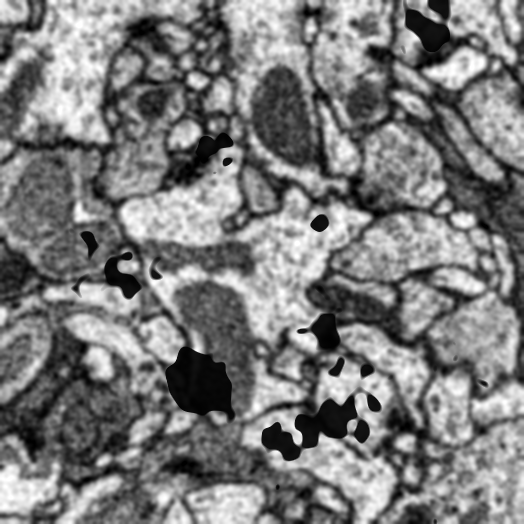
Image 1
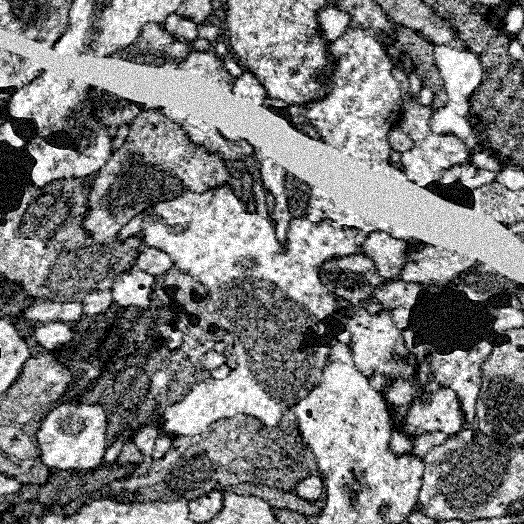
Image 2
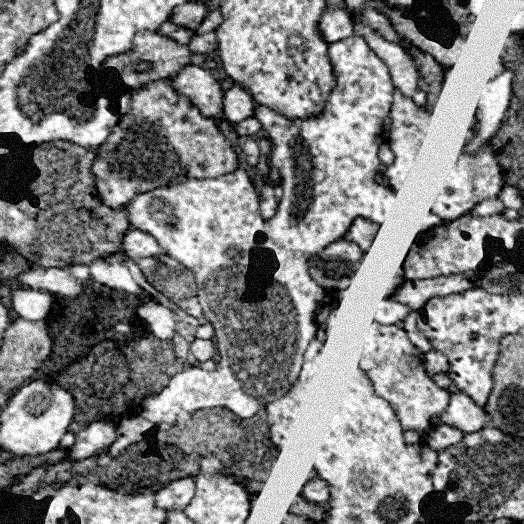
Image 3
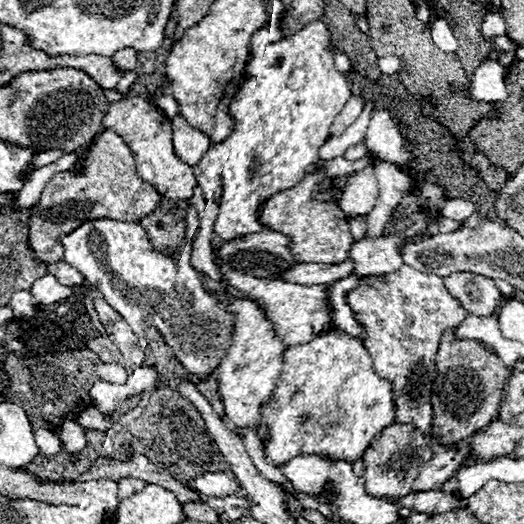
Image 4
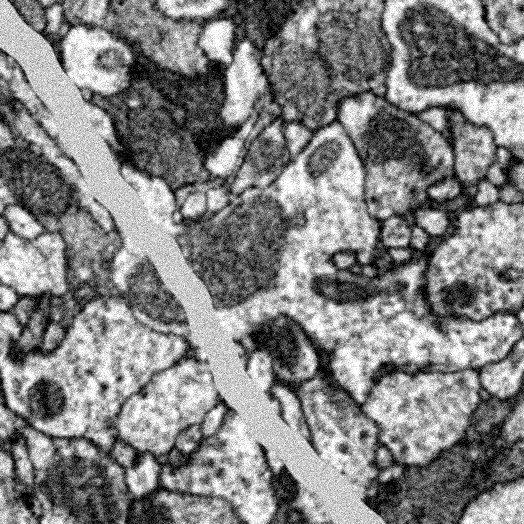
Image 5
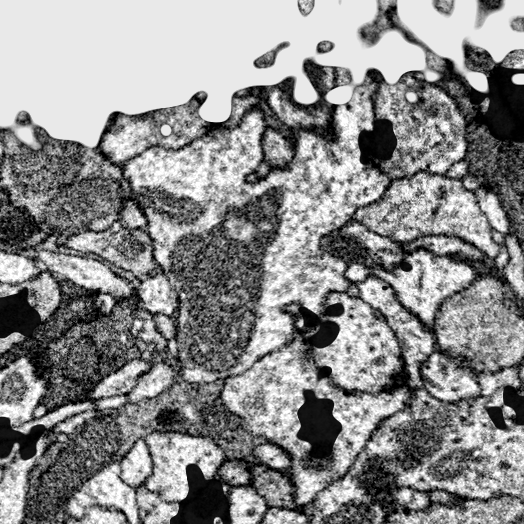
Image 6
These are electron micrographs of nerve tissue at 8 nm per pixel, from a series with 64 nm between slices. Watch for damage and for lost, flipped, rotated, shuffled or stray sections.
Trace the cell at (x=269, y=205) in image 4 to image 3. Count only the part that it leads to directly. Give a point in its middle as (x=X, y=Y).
(x=363, y=233)

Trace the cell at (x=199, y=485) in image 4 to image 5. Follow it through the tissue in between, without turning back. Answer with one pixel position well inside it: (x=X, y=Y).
(x=52, y=334)

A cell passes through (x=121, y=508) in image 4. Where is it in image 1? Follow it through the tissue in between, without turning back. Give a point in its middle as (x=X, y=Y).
(x=226, y=511)

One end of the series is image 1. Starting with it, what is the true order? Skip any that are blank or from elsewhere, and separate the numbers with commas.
1, 6, 5, 3, 2, 4

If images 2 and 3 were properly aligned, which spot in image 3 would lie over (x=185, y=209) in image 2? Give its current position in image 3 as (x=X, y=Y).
(x=191, y=198)

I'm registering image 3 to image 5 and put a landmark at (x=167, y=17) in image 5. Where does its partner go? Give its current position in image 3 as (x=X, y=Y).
(x=3, y=348)

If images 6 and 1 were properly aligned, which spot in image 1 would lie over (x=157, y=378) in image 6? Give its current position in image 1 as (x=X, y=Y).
(x=165, y=430)

